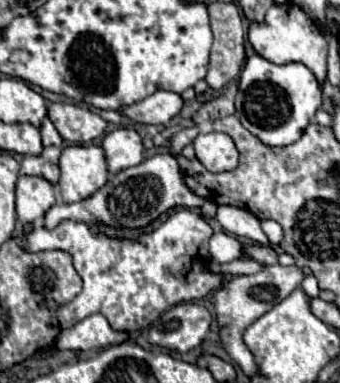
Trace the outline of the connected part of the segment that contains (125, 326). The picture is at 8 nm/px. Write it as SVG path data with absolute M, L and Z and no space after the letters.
M177 209L157 229L153 229L151 233L143 233L137 239L119 239L103 233L93 233L91 227L81 221L63 221L55 229L45 229L41 223L35 223L25 237L25 247L27 249L61 249L73 257L75 271L83 279L83 291L67 305L57 305L55 301L43 301L41 305L57 313L57 319L63 329L75 325L77 321L93 313L101 313L115 331L133 333L133 331L145 331L169 307L183 301L199 301L201 297L221 287L225 275L209 271L209 263L211 263L209 237L211 235L213 235L213 229L201 213L191 209Z

